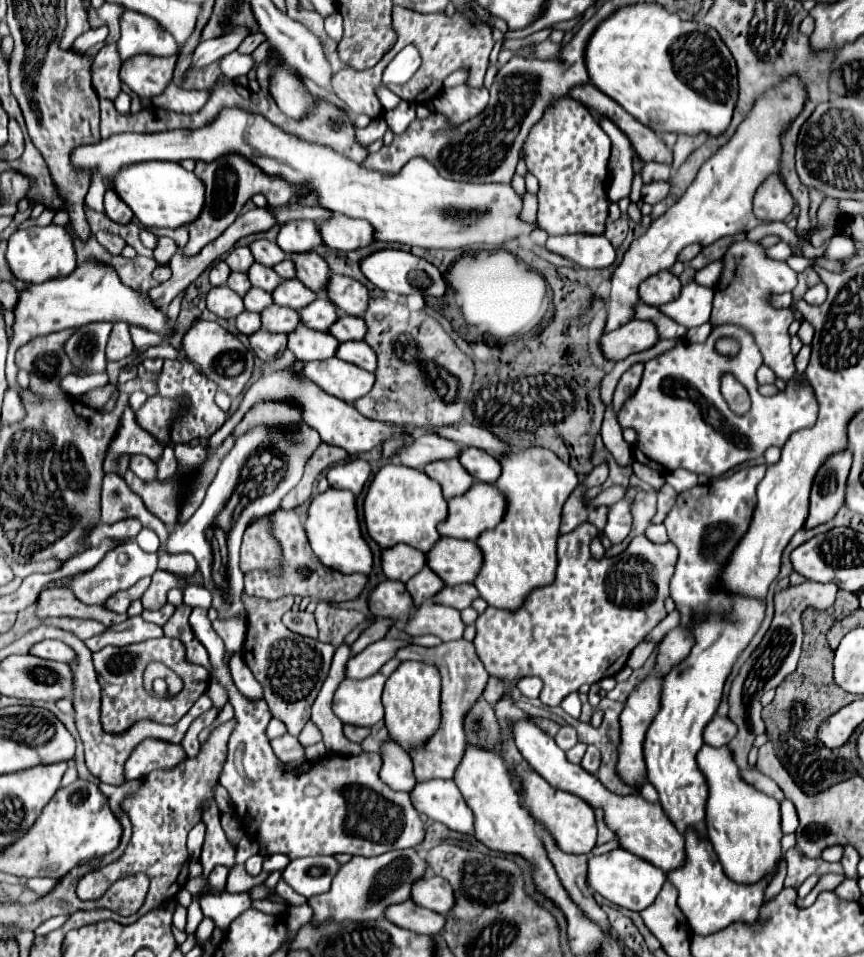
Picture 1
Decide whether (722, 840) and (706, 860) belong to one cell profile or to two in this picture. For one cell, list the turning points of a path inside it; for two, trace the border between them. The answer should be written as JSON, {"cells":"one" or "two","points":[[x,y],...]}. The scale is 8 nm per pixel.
{"cells":"two","points":[[708,838],[713,844],[713,849],[721,862],[725,875],[731,881],[739,885],[754,885],[762,880],[770,880]]}

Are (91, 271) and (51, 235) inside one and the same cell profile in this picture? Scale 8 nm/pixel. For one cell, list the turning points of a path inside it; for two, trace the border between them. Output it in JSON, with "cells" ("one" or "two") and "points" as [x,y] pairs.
{"cells":"two","points":[[28,284],[41,284],[45,281],[50,281],[51,279],[68,277],[69,275],[71,275],[71,273],[73,273],[77,266]]}

